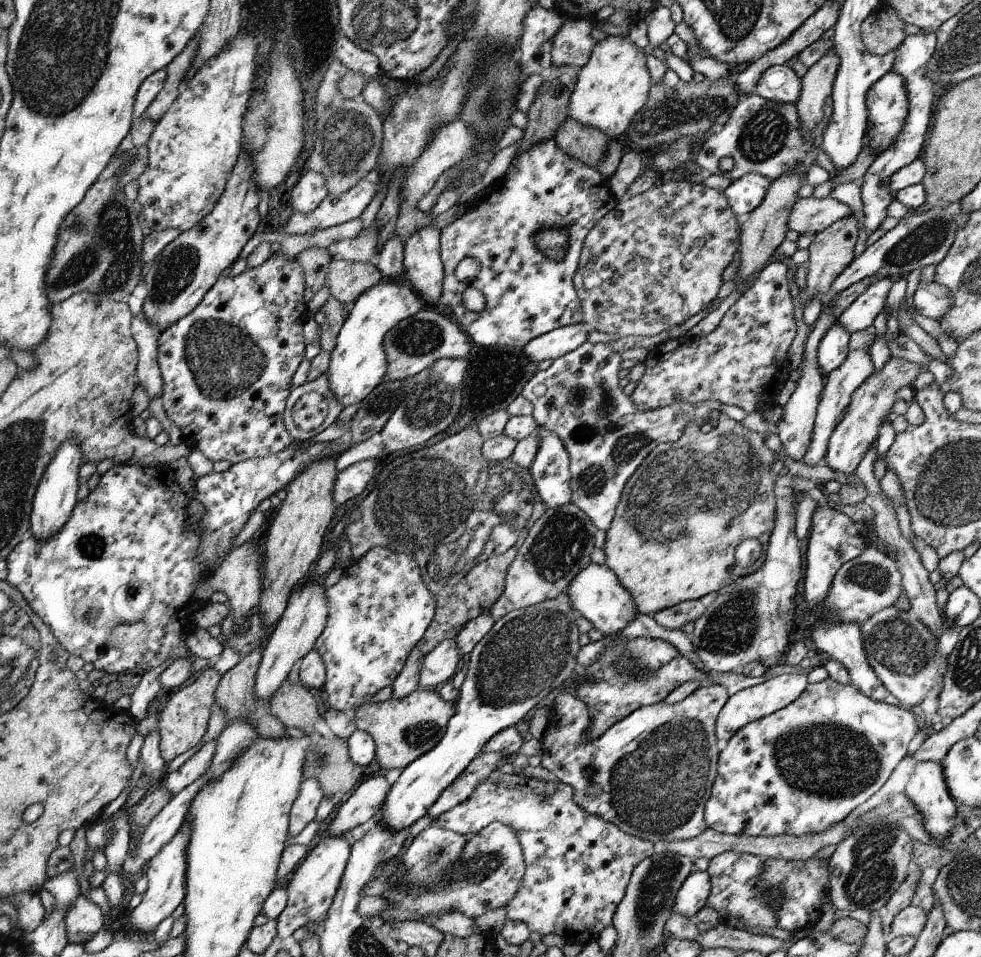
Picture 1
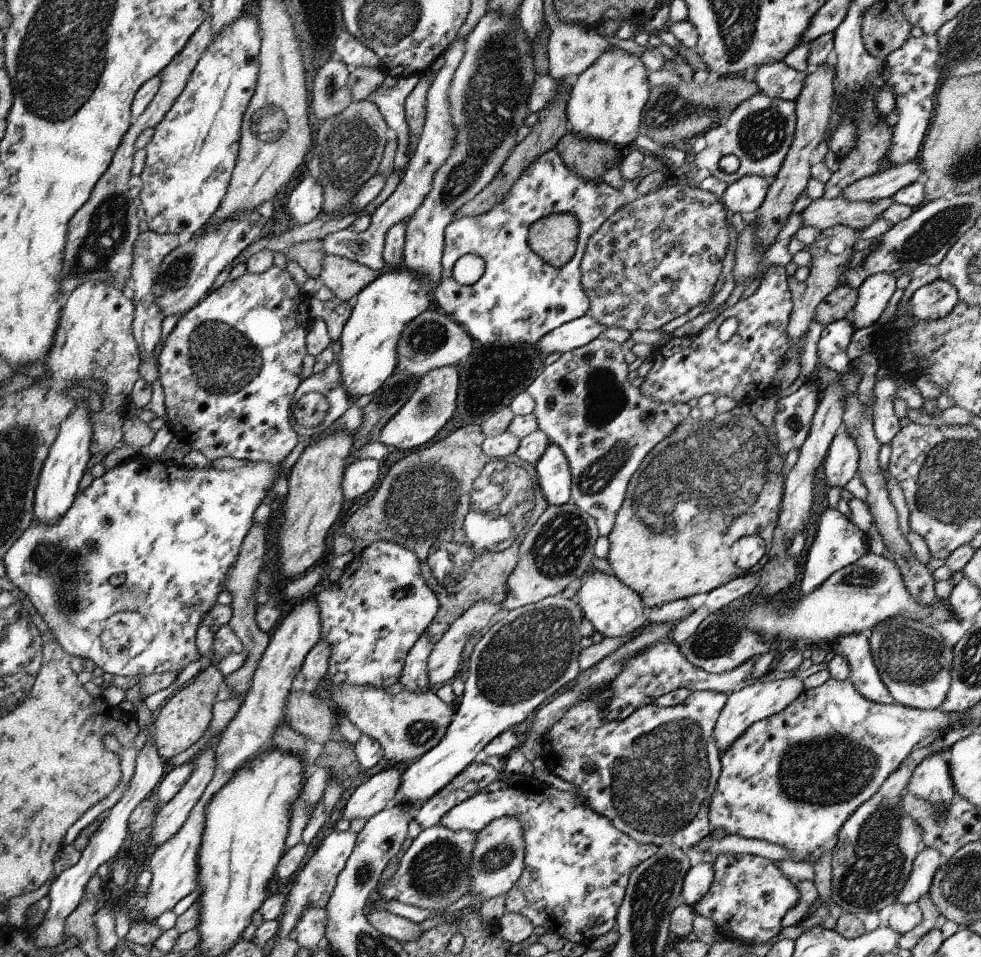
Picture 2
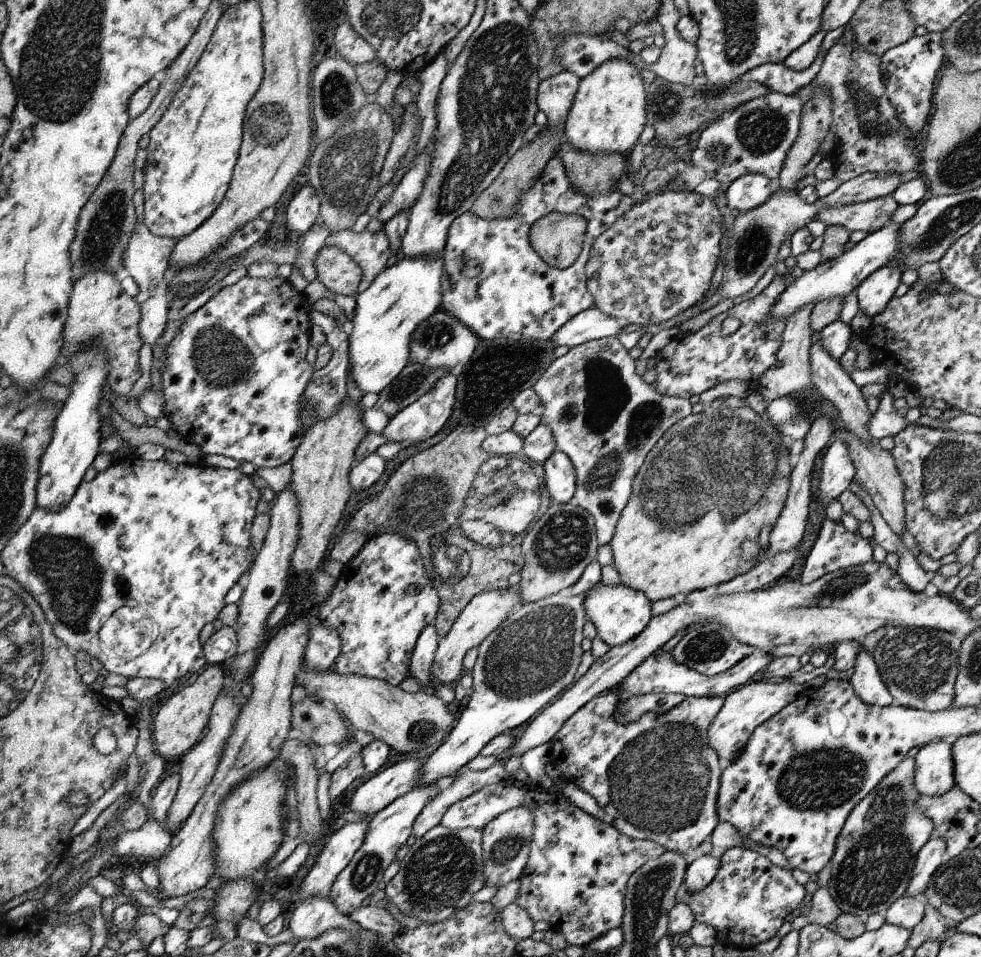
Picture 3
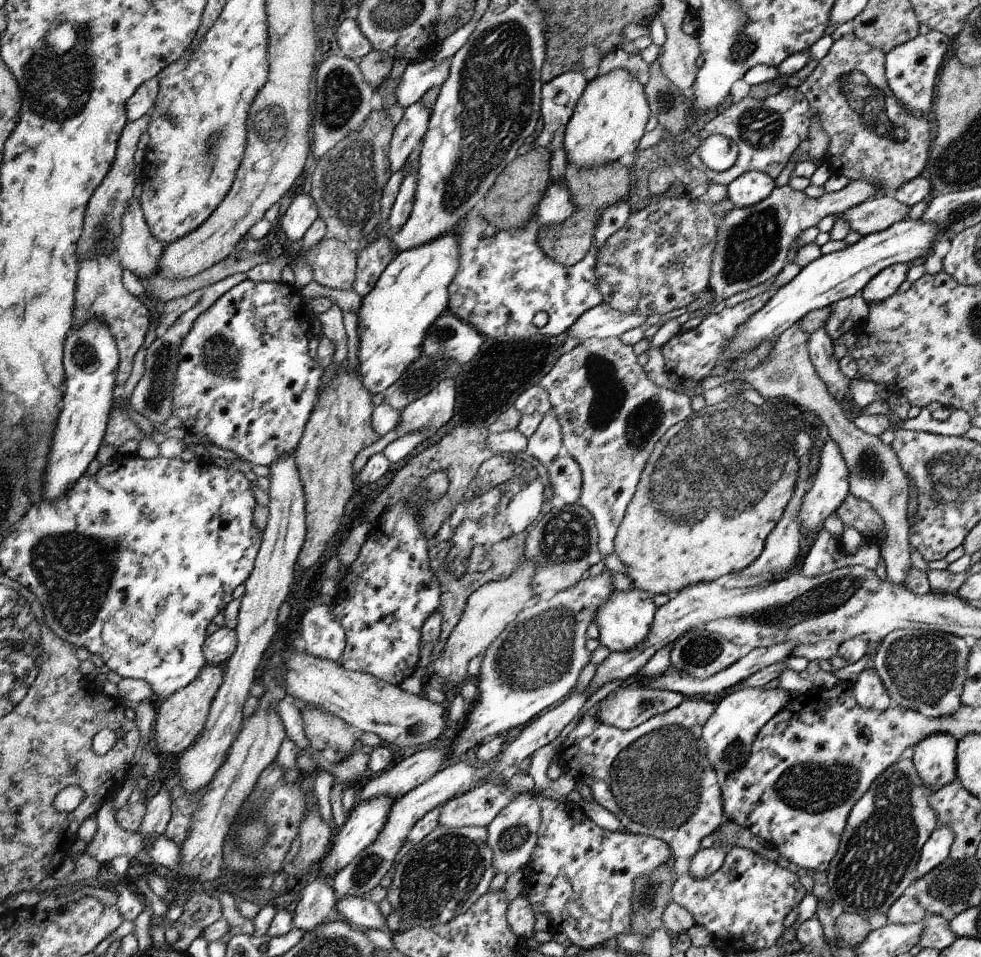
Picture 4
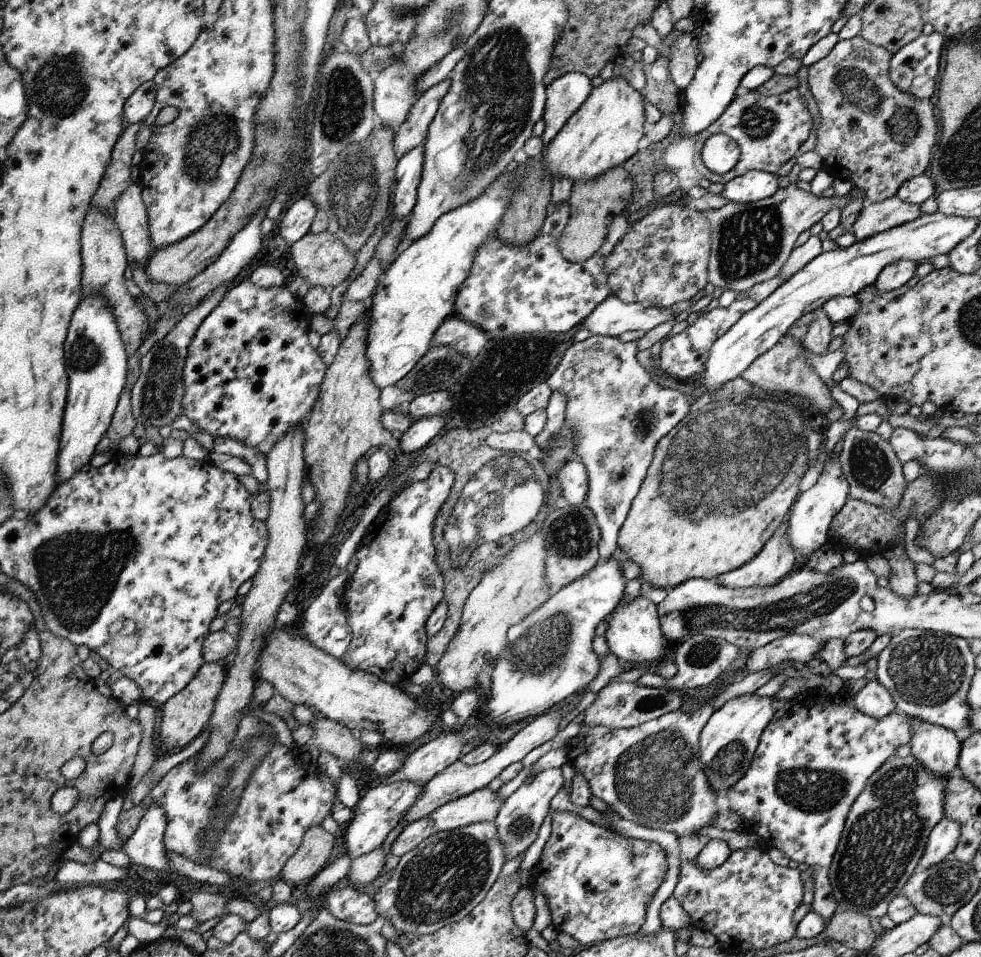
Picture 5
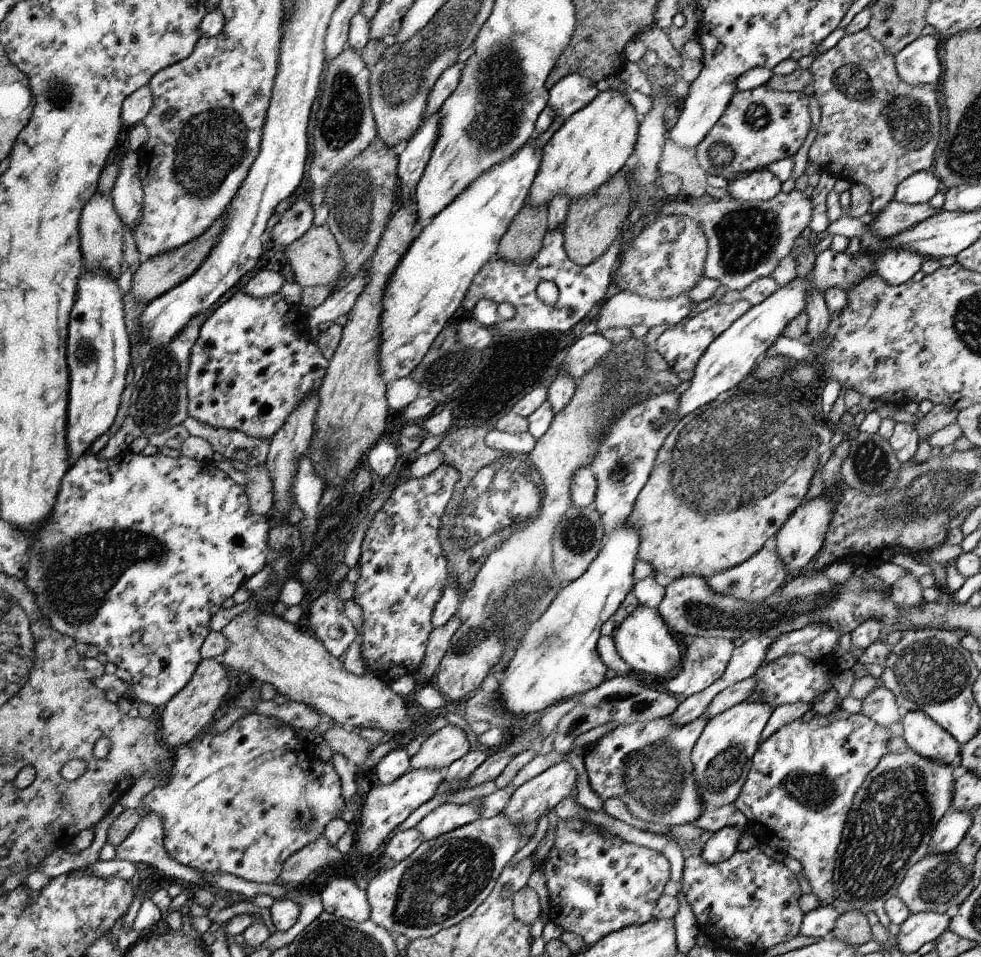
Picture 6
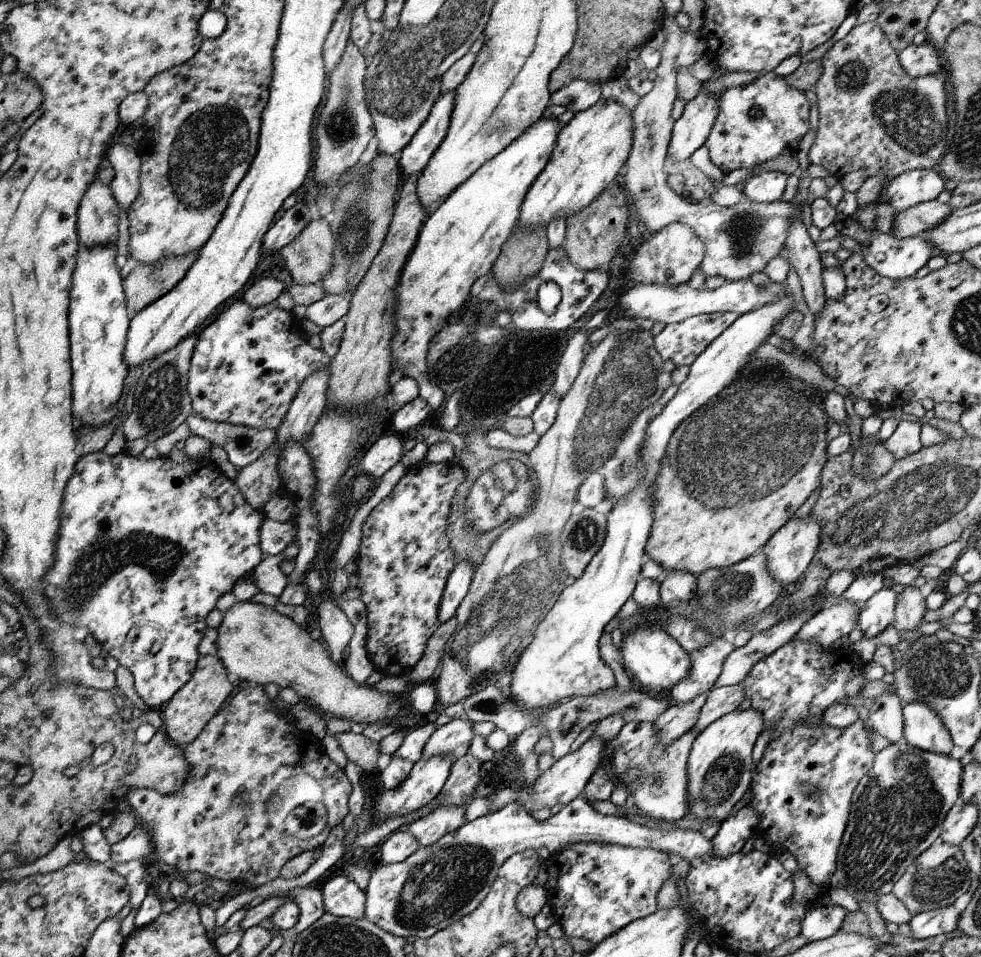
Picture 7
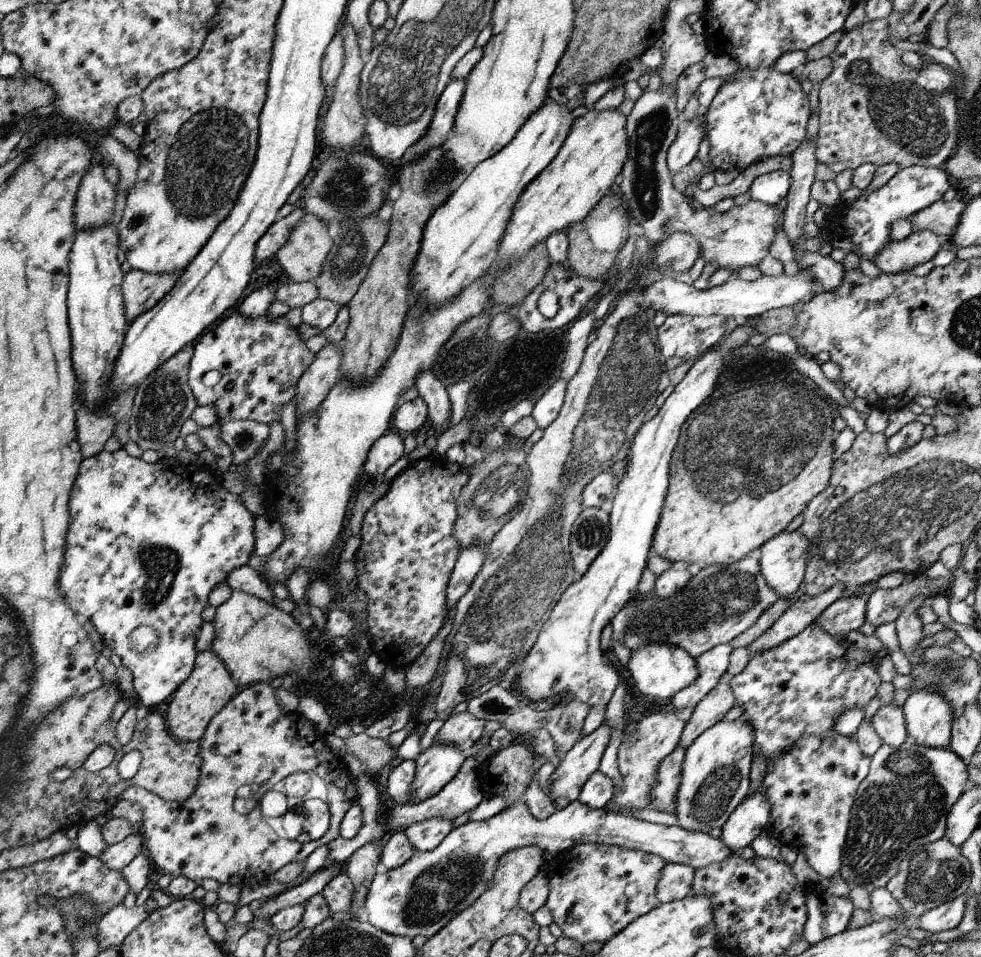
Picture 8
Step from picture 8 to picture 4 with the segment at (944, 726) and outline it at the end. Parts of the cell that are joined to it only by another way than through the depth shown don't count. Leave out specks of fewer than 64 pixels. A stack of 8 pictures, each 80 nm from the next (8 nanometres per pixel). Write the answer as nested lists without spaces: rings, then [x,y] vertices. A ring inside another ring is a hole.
[[[944,733],[931,734],[913,746],[914,766],[925,787],[937,791],[957,778],[958,746],[953,736]]]

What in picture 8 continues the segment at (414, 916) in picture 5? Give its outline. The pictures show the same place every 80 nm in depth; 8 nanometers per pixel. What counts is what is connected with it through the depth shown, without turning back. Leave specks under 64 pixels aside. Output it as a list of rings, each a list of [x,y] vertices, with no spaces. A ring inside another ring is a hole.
[[[578,799],[545,820],[536,819],[525,801],[520,800],[489,819],[468,821],[452,829],[434,850],[417,851],[402,866],[383,874],[376,873],[367,890],[363,919],[391,935],[411,939],[426,936],[429,939],[487,892],[502,855],[534,845],[559,856],[578,843],[618,845],[660,855],[665,862],[684,863],[692,868],[704,868],[732,854],[721,839],[708,833],[593,809]]]

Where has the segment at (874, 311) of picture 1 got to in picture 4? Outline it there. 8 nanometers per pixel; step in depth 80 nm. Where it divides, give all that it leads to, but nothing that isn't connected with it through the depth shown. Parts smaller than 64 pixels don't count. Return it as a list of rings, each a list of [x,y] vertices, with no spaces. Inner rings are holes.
[[[896,263],[881,270],[868,282],[860,292],[860,296],[868,305],[885,301],[900,288],[900,284],[907,280],[907,272],[912,264]]]

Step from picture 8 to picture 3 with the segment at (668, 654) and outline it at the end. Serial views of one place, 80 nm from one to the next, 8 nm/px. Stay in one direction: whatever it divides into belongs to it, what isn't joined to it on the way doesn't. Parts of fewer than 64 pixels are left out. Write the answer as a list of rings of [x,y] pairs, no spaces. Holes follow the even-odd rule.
[[[601,581],[585,592],[587,595],[584,604],[588,618],[596,627],[597,637],[608,646],[623,645],[632,641],[647,628],[653,617],[653,606],[647,595],[642,591],[623,585],[603,584]]]

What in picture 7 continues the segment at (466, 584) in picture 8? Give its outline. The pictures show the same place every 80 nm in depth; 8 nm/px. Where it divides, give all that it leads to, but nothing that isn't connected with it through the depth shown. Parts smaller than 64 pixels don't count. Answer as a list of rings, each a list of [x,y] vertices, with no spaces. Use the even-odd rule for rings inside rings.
[[[460,561],[455,565],[454,572],[448,577],[438,614],[441,624],[455,616],[458,606],[468,594],[475,570],[470,561]]]

